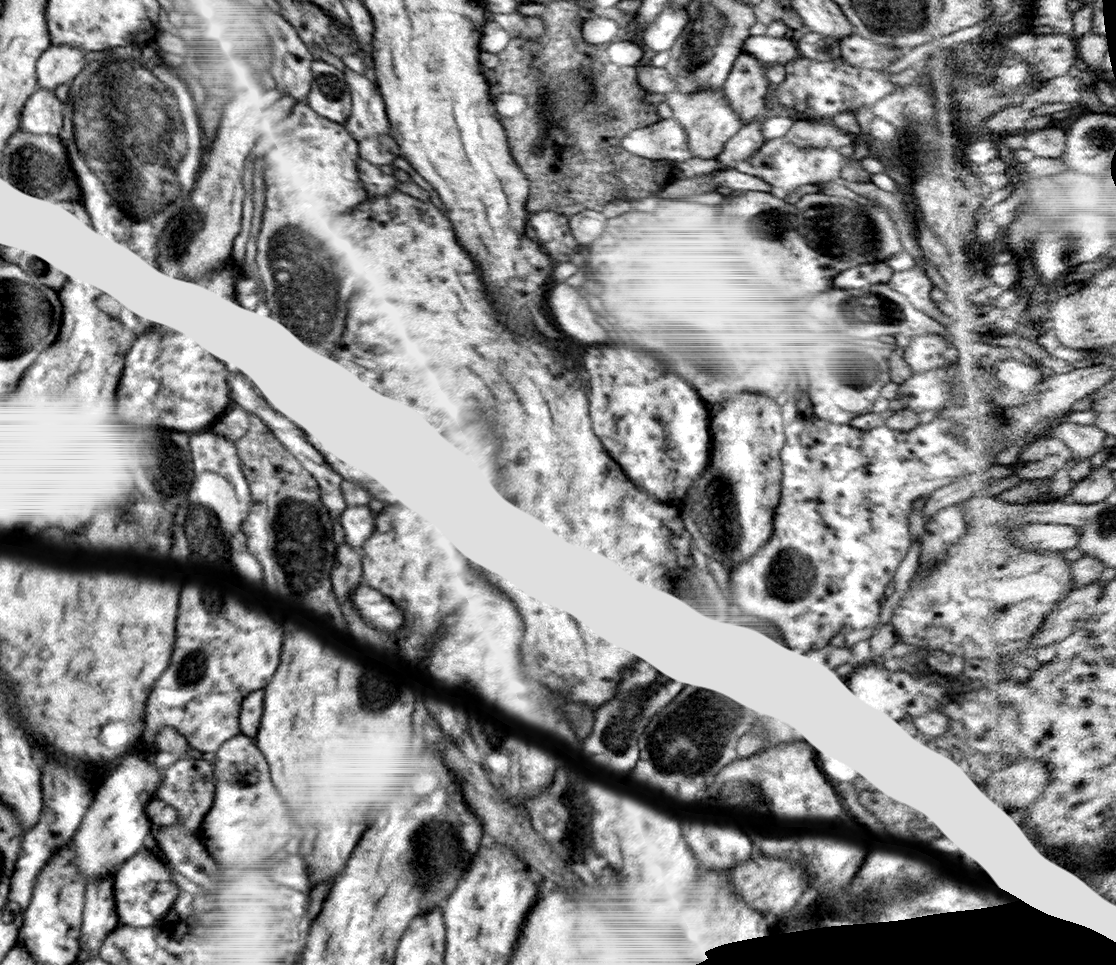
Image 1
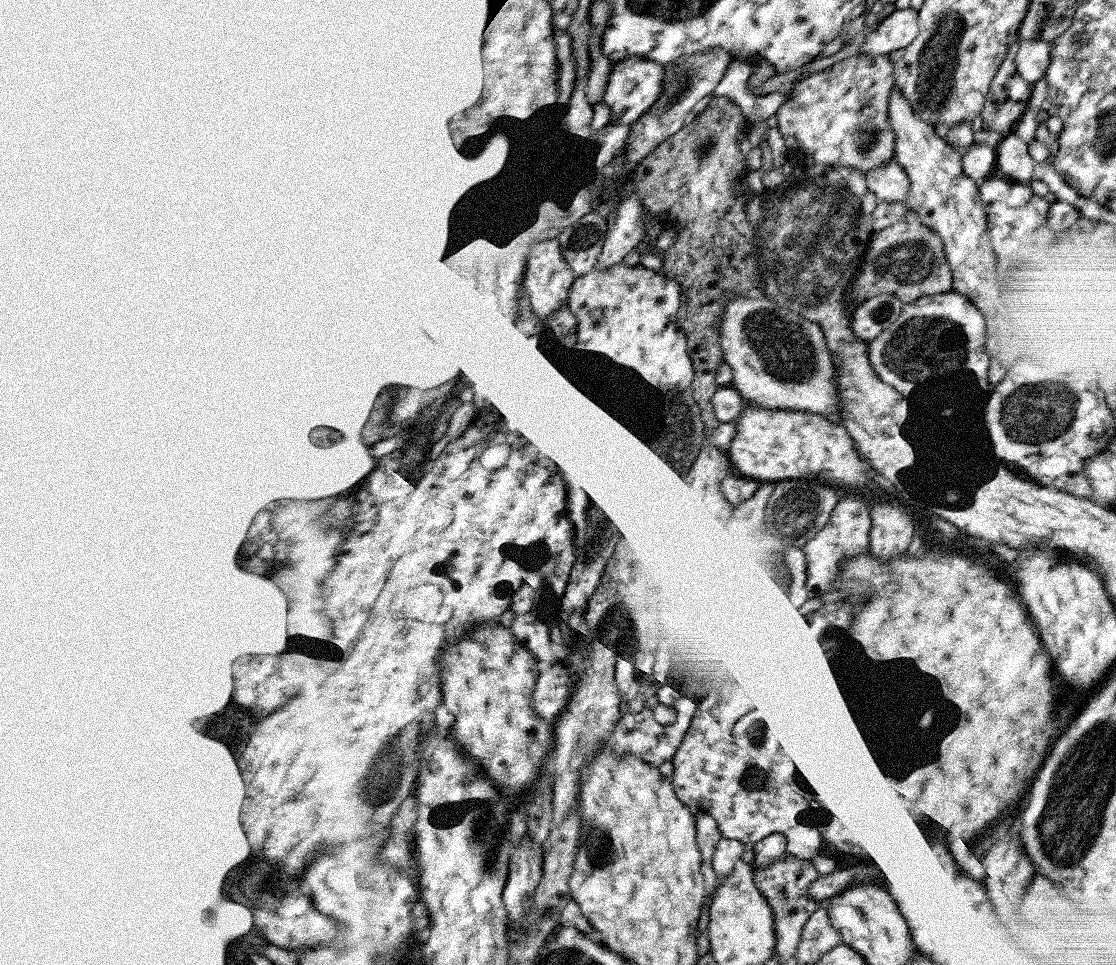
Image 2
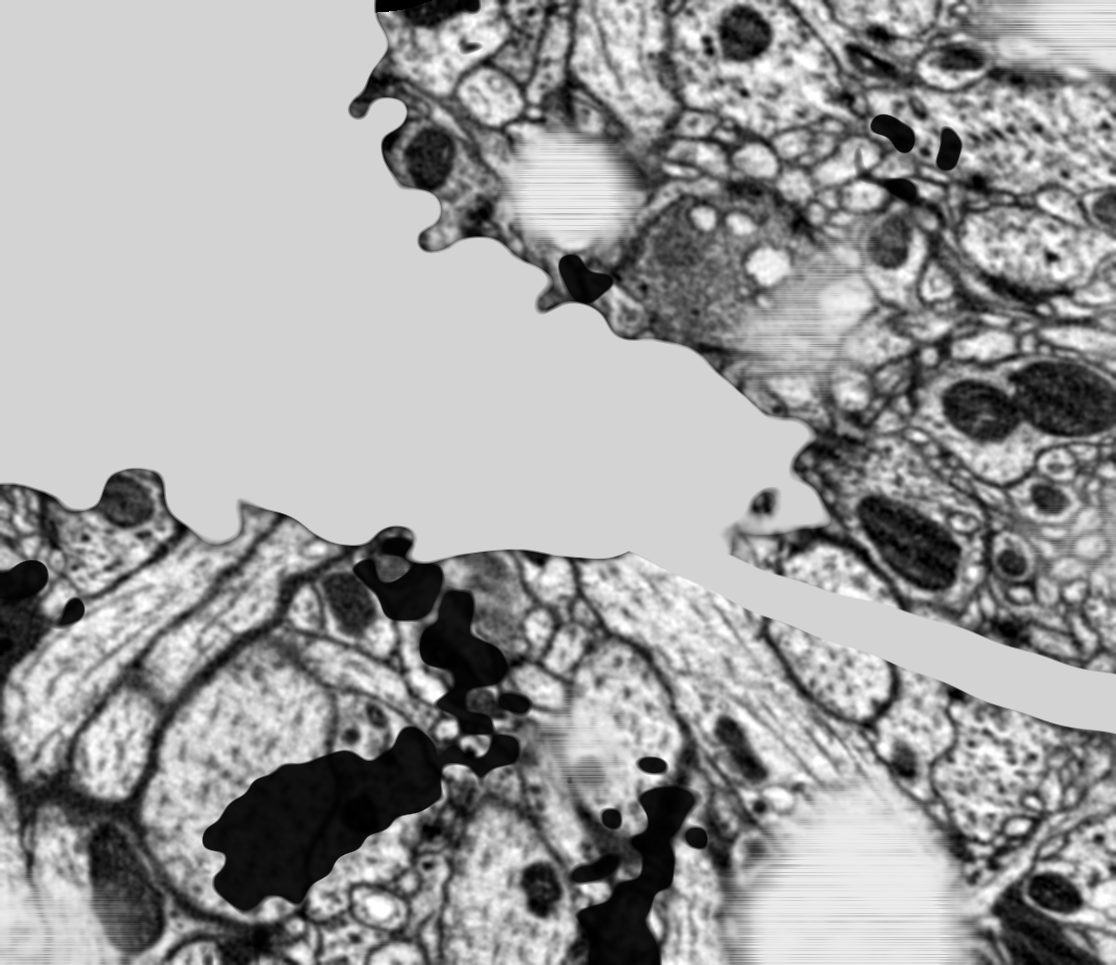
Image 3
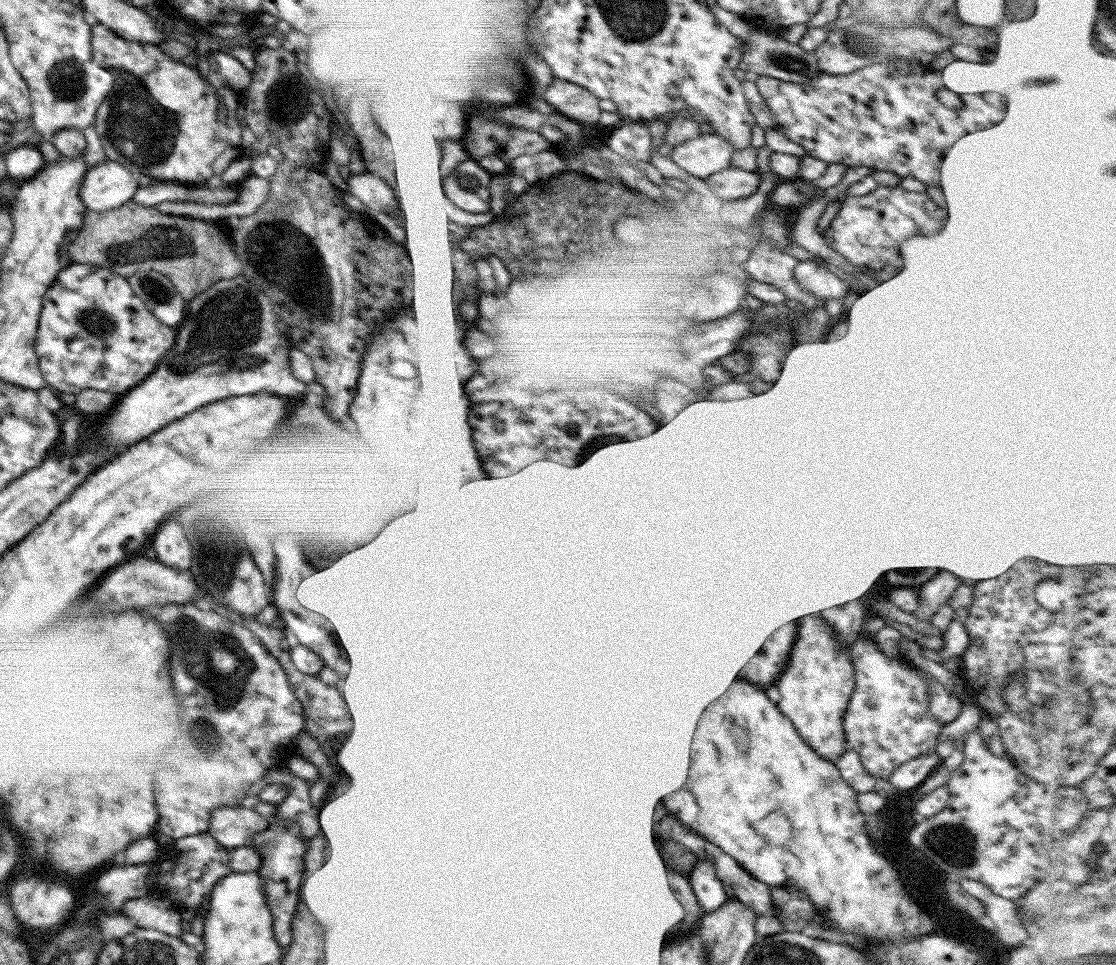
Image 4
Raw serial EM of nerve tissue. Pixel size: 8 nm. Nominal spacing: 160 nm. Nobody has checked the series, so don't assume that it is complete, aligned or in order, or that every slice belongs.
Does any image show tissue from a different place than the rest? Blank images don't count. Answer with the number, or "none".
none

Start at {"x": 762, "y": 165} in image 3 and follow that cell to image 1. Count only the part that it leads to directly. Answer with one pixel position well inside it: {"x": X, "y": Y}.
{"x": 519, "y": 26}

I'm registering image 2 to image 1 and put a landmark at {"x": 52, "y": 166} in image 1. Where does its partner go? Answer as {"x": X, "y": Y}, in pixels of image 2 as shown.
{"x": 892, "y": 257}

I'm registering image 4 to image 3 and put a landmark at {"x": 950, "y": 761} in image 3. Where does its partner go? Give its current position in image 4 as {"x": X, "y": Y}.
{"x": 851, "y": 705}

